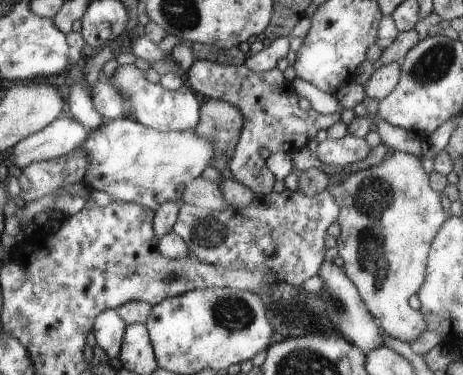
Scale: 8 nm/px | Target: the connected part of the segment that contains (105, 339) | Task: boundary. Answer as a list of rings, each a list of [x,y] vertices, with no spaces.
[[[116,309],[101,312],[96,317],[93,324],[96,345],[105,350],[109,359],[120,357],[120,349],[123,347],[124,333],[127,329],[128,323]]]

